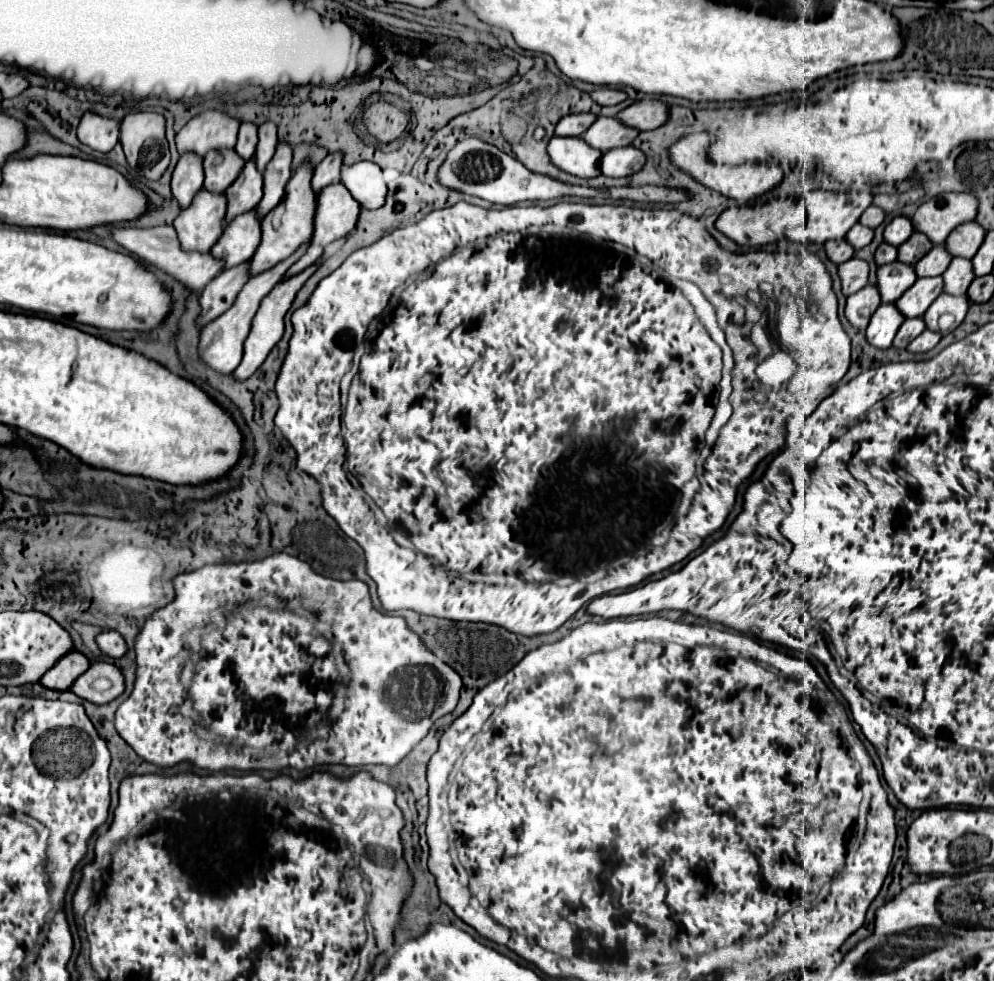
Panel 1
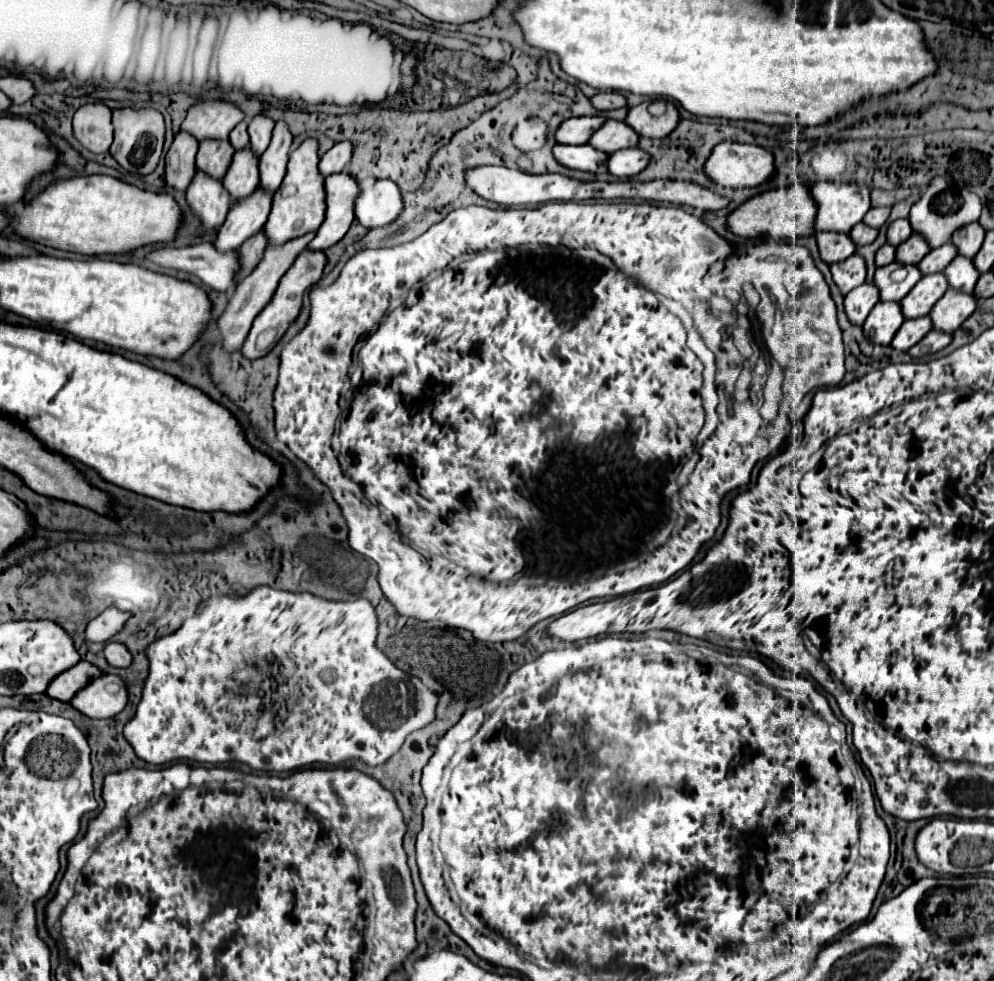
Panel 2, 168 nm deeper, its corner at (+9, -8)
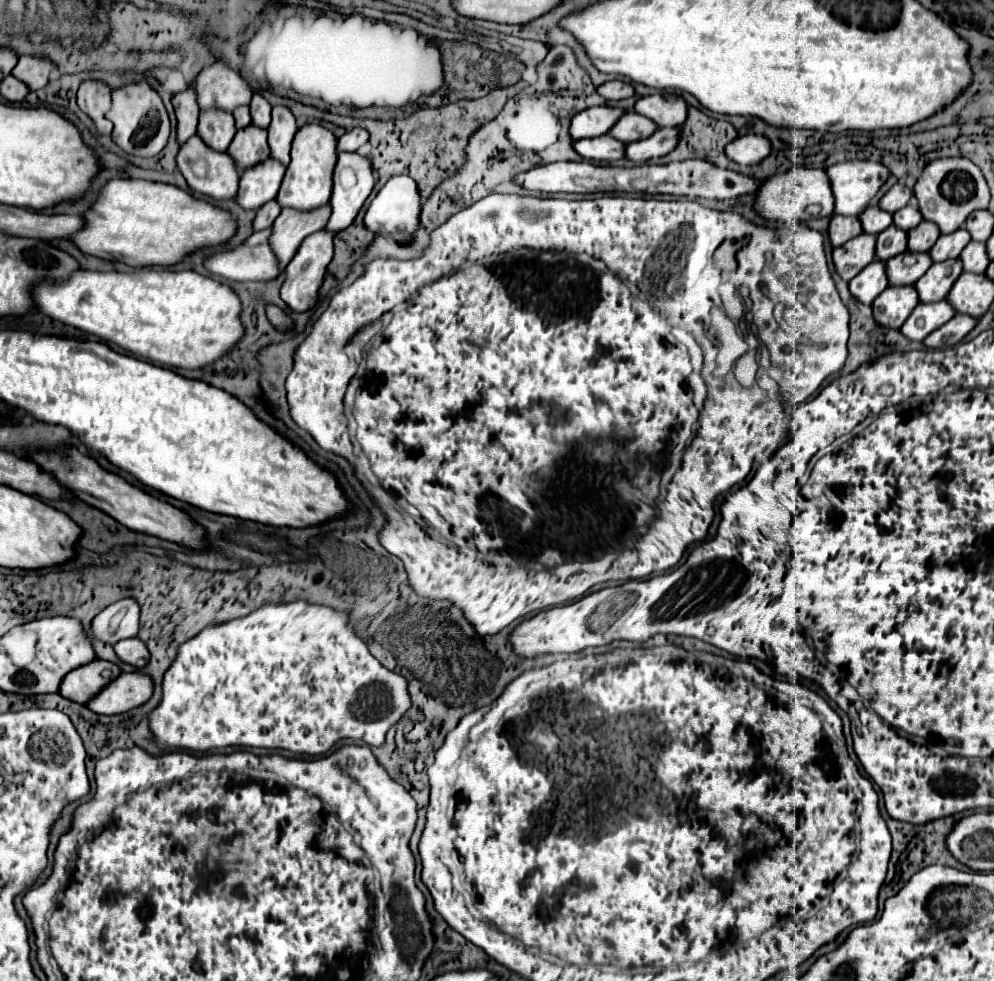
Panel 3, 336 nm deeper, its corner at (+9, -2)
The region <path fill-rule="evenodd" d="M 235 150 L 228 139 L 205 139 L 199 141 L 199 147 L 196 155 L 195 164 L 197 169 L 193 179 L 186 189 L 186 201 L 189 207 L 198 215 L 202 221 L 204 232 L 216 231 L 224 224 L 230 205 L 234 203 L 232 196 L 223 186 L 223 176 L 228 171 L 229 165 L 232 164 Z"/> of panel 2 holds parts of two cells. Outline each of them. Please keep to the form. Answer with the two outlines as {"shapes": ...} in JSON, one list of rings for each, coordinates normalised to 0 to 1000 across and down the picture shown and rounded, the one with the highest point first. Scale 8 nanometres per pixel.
{"shapes":[[[[206,142],[200,144],[196,167],[213,182],[223,183],[233,167],[236,153],[229,142]]],[[[197,173],[186,196],[187,205],[203,225],[205,236],[217,235],[225,228],[235,204],[223,183],[213,182],[203,173]]]]}

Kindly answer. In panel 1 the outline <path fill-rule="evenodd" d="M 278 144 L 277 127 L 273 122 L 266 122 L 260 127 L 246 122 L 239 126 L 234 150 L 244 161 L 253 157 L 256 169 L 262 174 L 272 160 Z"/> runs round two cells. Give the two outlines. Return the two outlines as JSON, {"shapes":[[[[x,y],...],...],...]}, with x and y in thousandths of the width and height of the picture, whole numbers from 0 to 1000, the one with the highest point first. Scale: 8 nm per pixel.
{"shapes":[[[[252,124],[242,125],[242,128],[240,128],[238,147],[235,153],[245,164],[253,163],[258,155],[260,130],[260,127]]],[[[268,124],[264,126],[259,134],[260,146],[258,155],[256,156],[256,163],[258,172],[263,177],[268,173],[272,163],[274,163],[281,143],[279,142],[279,129],[275,124]]]]}

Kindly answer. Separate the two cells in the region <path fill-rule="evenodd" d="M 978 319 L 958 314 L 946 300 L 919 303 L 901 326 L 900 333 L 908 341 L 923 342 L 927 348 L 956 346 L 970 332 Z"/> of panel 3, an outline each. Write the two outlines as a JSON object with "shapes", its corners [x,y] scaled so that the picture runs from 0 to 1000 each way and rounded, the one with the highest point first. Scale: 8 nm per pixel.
{"shapes":[[[[951,305],[936,310],[925,309],[906,332],[905,339],[912,346],[912,349],[927,349],[939,336],[943,336],[951,328],[955,328],[961,319]]],[[[961,319],[961,322],[955,328],[951,328],[943,336],[939,336],[928,349],[935,356],[962,353],[984,330],[983,328],[984,325],[978,324],[978,322]]]]}

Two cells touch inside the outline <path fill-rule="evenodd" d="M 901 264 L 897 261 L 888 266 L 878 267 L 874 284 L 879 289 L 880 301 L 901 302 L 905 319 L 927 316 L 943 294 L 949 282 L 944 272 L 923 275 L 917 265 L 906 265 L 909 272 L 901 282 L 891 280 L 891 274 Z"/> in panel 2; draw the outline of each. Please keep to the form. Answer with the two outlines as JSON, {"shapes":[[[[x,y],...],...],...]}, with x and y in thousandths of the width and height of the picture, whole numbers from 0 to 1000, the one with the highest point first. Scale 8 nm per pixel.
{"shapes":[[[[899,266],[893,271],[882,273],[879,279],[879,290],[884,295],[885,307],[905,308],[929,282],[929,278],[923,270],[911,270],[911,274],[914,277],[912,282],[906,287],[898,286],[896,285],[896,279],[904,271],[906,269]]],[[[950,277],[929,280],[914,300],[905,307],[910,325],[935,321],[939,312],[948,304],[954,294],[956,294],[955,287],[952,285]]]]}

